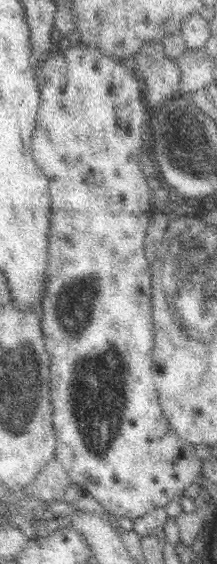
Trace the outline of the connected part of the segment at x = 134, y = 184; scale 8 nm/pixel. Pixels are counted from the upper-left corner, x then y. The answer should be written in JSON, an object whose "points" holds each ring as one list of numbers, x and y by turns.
{"points":[[77,44,66,53,52,55,37,67,36,79,39,87,39,109,31,137,33,160,49,183,50,230,48,231,47,275,44,279,44,291,40,295,42,310,41,331,45,342,46,354,50,360,50,399,52,406,52,429,54,430,54,456,68,474,71,485,76,485,82,492,87,492,96,499,116,521,125,517,135,522,143,515,156,508,166,508,168,503,179,499,192,484,199,482,201,459,192,444,178,437,171,428,169,419,163,414,157,398,152,377,152,349,154,344,151,306,151,265,146,260,142,249,146,231,152,215,150,189,146,176,140,170,138,155,148,145,148,120,146,103,138,76,122,66,116,58,104,56,94,48]]}

